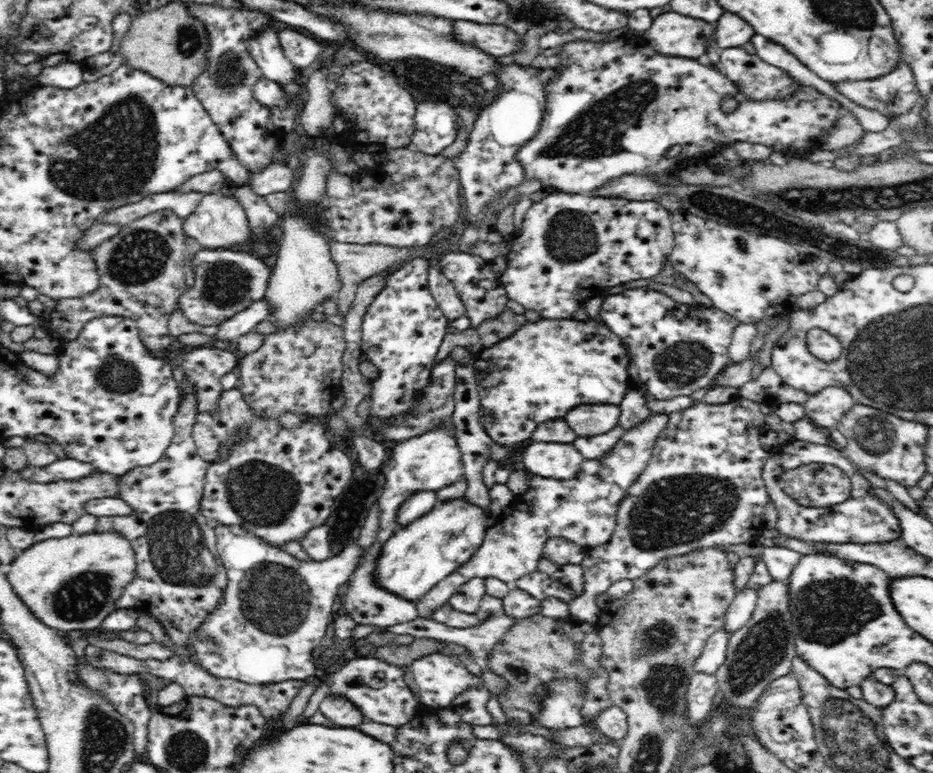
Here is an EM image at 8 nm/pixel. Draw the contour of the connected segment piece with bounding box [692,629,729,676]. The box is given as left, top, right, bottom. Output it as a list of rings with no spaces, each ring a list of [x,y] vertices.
[[[724,629],[717,630],[708,638],[702,654],[696,659],[694,666],[692,666],[694,674],[706,673],[715,676],[715,672],[724,664],[728,638],[728,633]]]

